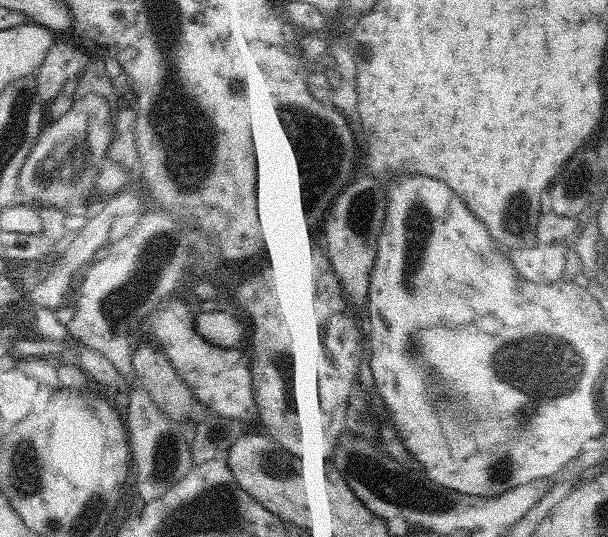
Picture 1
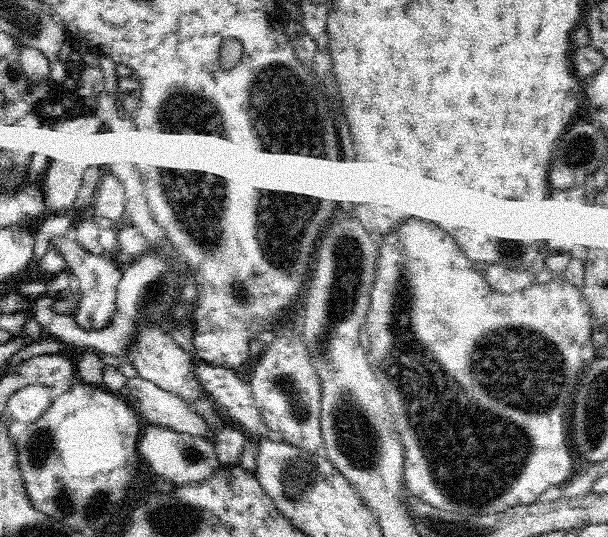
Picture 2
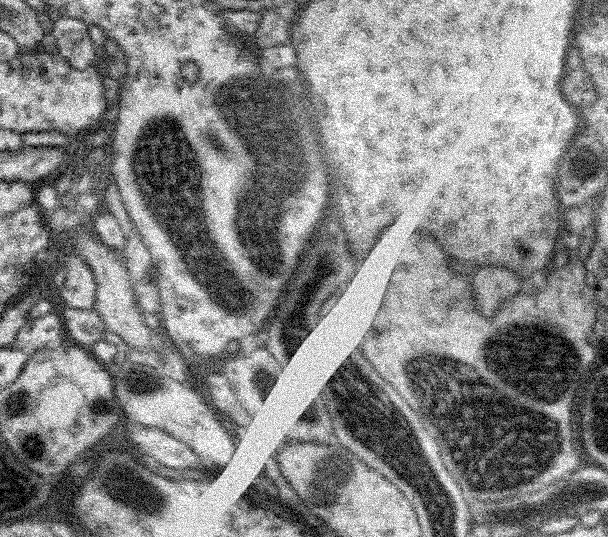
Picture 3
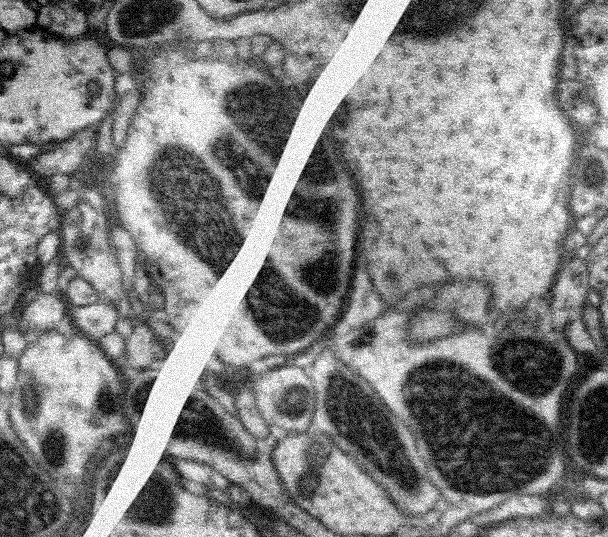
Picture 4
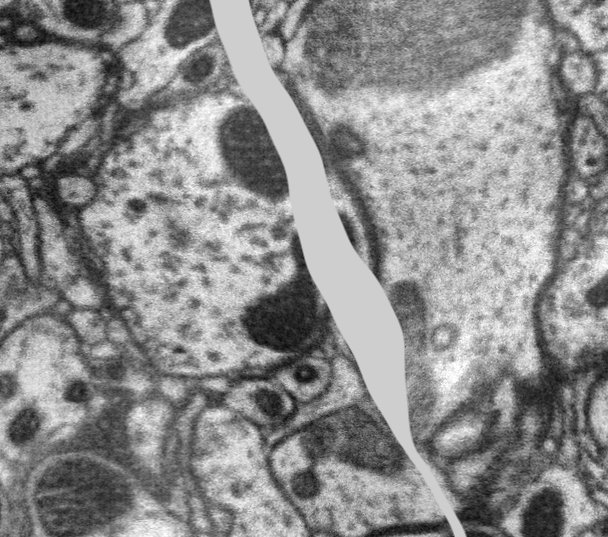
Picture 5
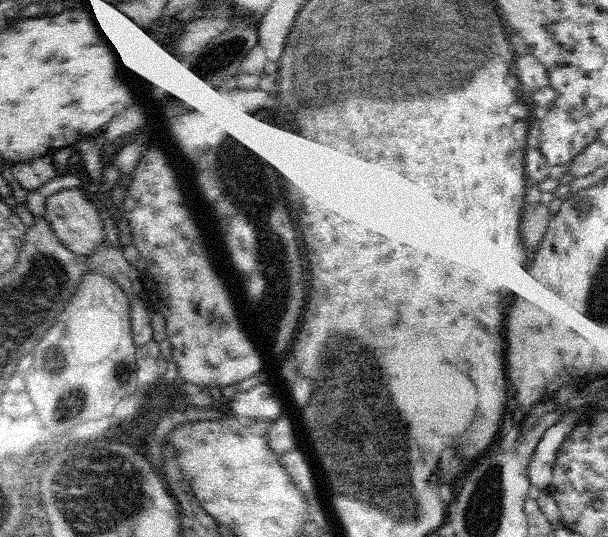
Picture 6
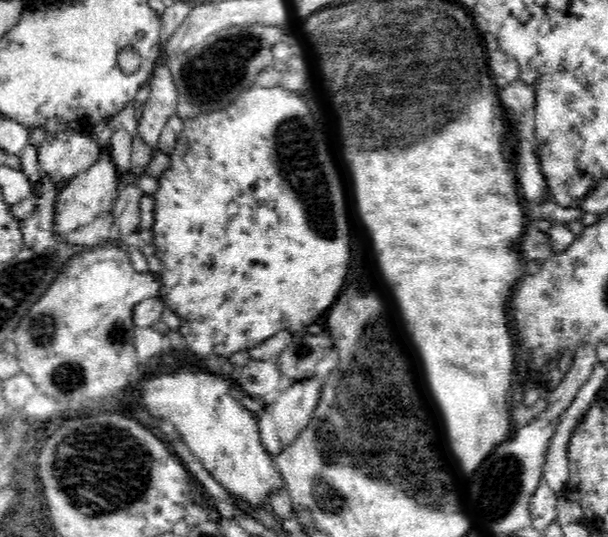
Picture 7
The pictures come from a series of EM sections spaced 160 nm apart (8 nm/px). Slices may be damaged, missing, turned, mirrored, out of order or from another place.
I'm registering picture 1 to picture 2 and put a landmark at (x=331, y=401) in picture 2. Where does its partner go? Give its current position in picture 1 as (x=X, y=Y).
(x=335, y=390)

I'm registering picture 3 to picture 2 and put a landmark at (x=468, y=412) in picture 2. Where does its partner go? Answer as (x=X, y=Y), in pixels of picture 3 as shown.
(x=487, y=405)

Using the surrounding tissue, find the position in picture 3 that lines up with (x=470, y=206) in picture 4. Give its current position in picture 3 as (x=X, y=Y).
(x=461, y=202)

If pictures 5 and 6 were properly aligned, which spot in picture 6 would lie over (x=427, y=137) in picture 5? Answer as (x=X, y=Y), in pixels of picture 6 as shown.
(x=410, y=123)

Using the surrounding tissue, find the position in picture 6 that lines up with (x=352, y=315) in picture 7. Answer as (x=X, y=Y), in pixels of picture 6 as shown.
(x=299, y=360)

